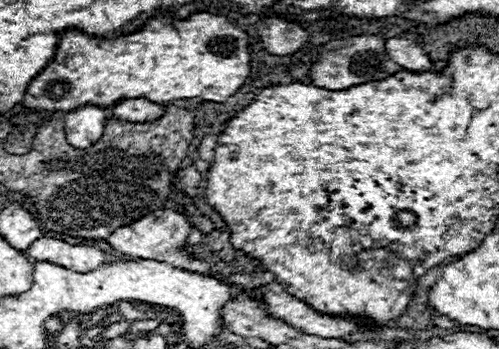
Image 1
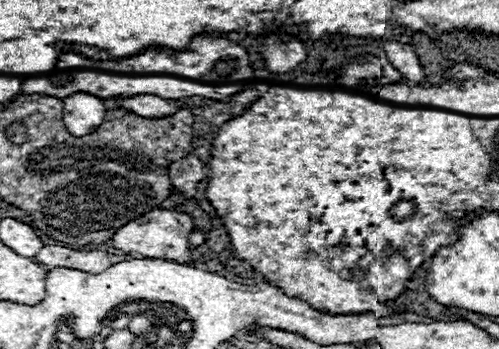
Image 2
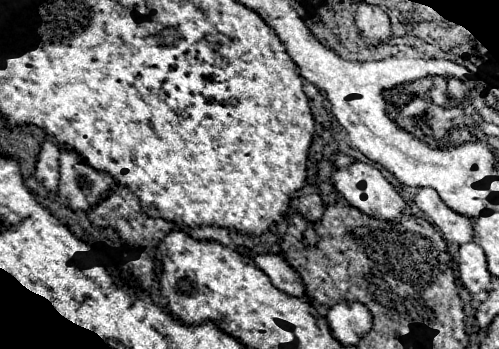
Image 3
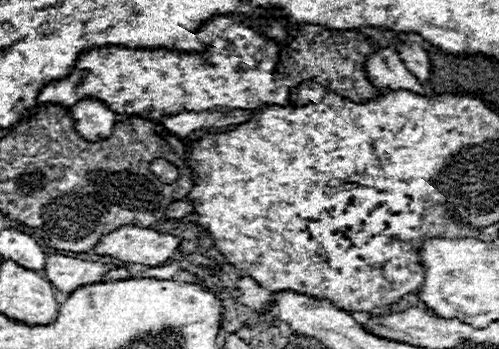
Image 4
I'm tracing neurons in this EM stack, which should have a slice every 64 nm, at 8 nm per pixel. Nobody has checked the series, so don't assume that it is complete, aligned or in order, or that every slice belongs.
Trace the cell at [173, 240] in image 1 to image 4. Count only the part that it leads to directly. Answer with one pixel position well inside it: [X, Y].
[140, 245]

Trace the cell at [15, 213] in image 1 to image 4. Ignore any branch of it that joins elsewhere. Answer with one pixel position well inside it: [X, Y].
[11, 244]

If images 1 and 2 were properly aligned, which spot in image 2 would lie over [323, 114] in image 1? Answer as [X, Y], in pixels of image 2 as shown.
[330, 111]

